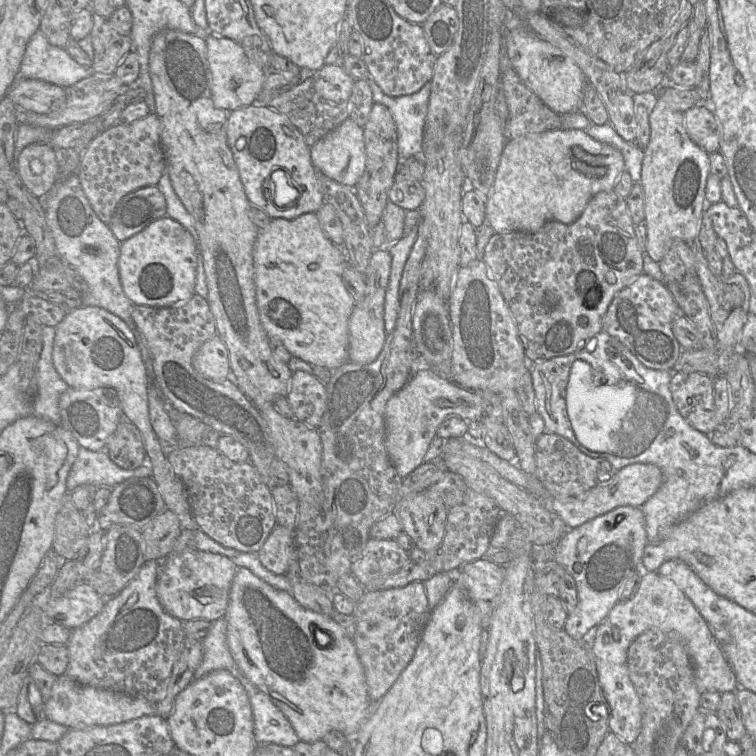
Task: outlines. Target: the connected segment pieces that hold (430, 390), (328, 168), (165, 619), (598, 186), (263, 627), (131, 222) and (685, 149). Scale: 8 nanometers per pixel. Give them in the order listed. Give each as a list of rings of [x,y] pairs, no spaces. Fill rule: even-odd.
[[[425,365],[417,366],[405,386],[388,400],[384,413],[386,450],[402,479],[423,463],[431,441],[437,436],[438,427],[449,415],[458,415],[466,421],[481,420],[485,416],[483,401],[477,392],[465,389],[451,379],[440,376],[434,369]]]
[[[348,117],[310,147],[310,156],[314,167],[320,173],[345,186],[354,187],[364,173],[366,165],[363,128]]]
[[[146,560],[137,576],[118,594],[106,598],[105,605],[98,615],[88,623],[72,630],[66,647],[69,664],[66,675],[83,686],[142,697],[153,704],[162,700],[173,665],[184,646],[183,621],[166,612],[156,593],[159,562]]]
[[[557,129],[508,139],[486,202],[486,222],[495,233],[536,233],[550,221],[571,224],[580,217],[594,195],[614,190],[616,181],[623,171],[622,153],[611,145],[593,139],[585,130]]]
[[[240,567],[231,584],[224,617],[227,623],[227,645],[237,667],[282,711],[300,741],[313,743],[322,740],[332,730],[353,737],[365,719],[373,713],[374,704],[368,696],[365,672],[355,643],[330,616],[305,609],[290,593],[274,588],[249,569]],[[316,630],[331,637],[329,646],[324,648],[317,644]]]
[[[158,186],[139,188],[124,196],[115,208],[108,227],[119,242],[166,216],[167,205]]]
[[[658,99],[649,114],[650,140],[644,149],[640,183],[644,190],[646,253],[659,263],[674,240],[697,241],[706,208],[705,189],[710,175],[709,154],[688,136],[684,112],[672,110]]]

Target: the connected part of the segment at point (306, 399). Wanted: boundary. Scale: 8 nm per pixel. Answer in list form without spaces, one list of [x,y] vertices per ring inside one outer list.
[[[293,372],[286,398],[296,420],[317,428],[326,406],[326,385],[314,374]]]

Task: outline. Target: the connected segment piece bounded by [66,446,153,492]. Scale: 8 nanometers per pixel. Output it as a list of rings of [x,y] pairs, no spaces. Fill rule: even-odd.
[[[79,448],[77,458],[66,480],[68,492],[82,485],[113,488],[130,478],[152,477],[149,463],[136,469],[123,469],[116,465],[105,450],[91,451]]]

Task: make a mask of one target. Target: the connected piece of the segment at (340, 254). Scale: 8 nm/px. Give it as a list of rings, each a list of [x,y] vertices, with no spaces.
[[[304,213],[292,220],[284,218],[271,219],[266,227],[259,229],[258,236],[254,245],[253,261],[254,281],[256,287],[256,303],[262,326],[268,337],[270,339],[279,339],[292,356],[298,357],[312,365],[324,366],[331,370],[335,370],[341,365],[348,362],[349,319],[356,305],[354,299],[346,289],[342,278],[343,270],[348,263],[348,259],[343,246],[336,245],[326,236],[320,226],[316,213]]]

